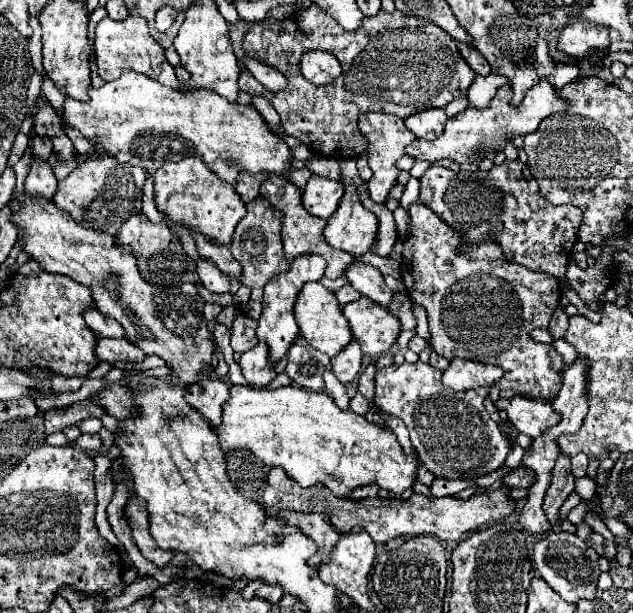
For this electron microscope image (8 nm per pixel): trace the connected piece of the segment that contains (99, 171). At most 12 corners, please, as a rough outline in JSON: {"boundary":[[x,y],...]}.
{"boundary":[[109,155],[81,161],[53,203],[115,235],[141,211],[145,171]]}

